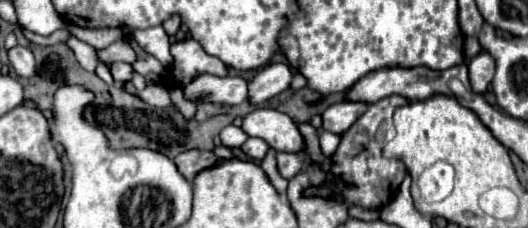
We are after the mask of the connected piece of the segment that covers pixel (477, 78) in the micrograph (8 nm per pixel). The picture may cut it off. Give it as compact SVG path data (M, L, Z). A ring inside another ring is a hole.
M481 51L479 55L475 55L471 61L469 61L469 79L471 79L471 87L477 91L477 93L485 93L491 79L495 75L495 59Z

